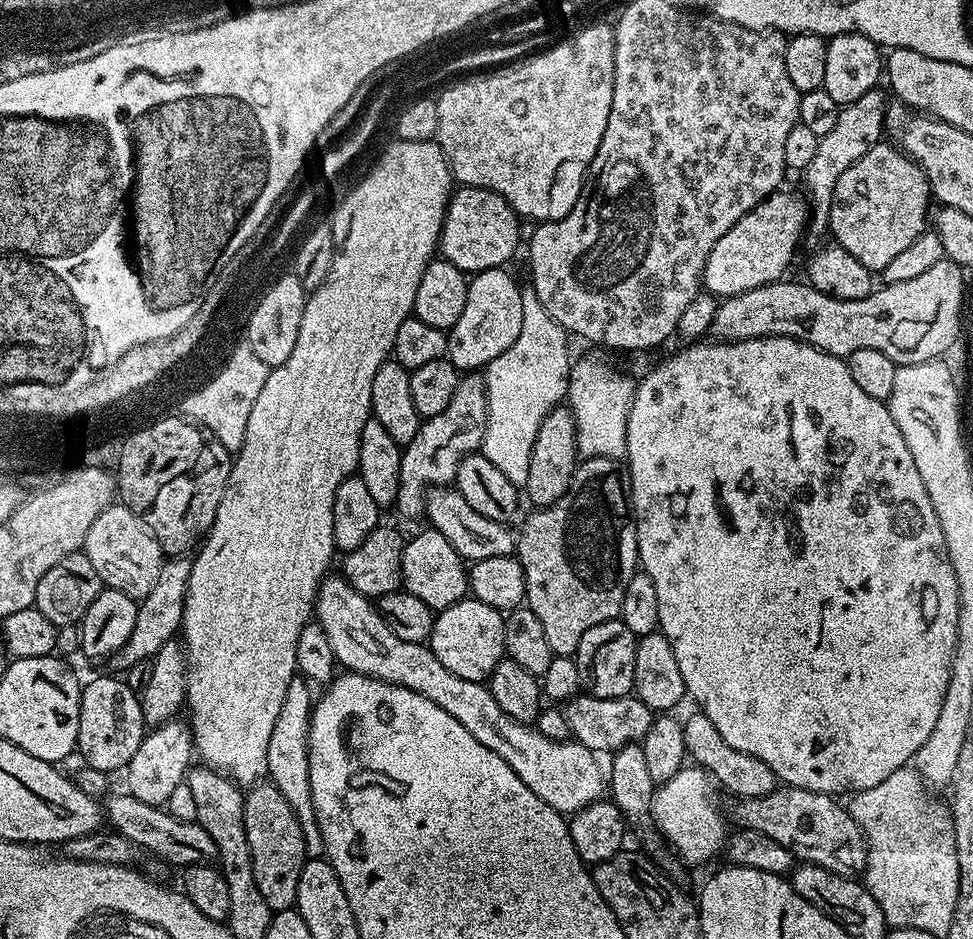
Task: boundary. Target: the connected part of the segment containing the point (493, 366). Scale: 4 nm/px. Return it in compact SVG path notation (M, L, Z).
M531 286L521 287L522 294L522 330L518 338L514 338L514 346L506 350L506 354L498 354L494 362L490 362L486 369L486 381L488 388L488 421L486 422L486 434L482 445L482 454L510 478L517 486L523 486L526 482L526 474L530 471L530 454L534 450L534 440L538 438L538 430L550 414L550 410L557 407L568 394L568 374L570 371L570 359L568 360L569 333L564 327L542 306L538 294Z

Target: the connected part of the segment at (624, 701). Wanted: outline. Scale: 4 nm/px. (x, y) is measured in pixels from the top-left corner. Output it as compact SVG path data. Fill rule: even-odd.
M577 694L563 705L564 720L568 723L571 739L597 754L611 754L622 746L643 741L646 730L650 730L654 713L635 695L622 698L594 698Z

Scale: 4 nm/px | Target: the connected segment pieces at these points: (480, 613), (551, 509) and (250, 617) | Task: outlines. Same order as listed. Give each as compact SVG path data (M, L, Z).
M475 598L459 600L454 606L439 609L432 627L430 647L438 662L458 674L458 678L487 681L494 666L498 666L504 655L504 616L494 606Z
M589 456L576 465L570 486L558 502L536 508L524 520L514 540L514 555L524 568L526 606L538 614L553 657L575 657L582 634L598 622L615 620L630 578L638 571L636 521L630 499L630 478L624 460Z
M397 139L395 143L381 154L380 161L369 170L368 177L341 202L336 217L331 217L333 238L338 245L332 270L321 287L313 291L304 301L302 326L298 326L298 342L294 342L294 350L290 350L290 358L286 358L282 366L269 371L266 386L262 386L262 391L258 393L258 402L254 402L254 410L250 410L250 422L246 422L246 438L242 442L240 451L235 453L228 485L222 494L222 502L218 502L218 514L192 560L190 582L184 603L182 643L184 652L188 656L186 712L192 715L190 727L194 752L199 759L200 756L204 759L201 761L207 767L223 772L241 786L261 783L268 775L266 748L270 746L270 734L274 731L274 722L278 722L278 710L282 710L282 698L286 698L286 686L290 686L292 677L298 672L296 666L298 634L302 634L304 627L313 619L316 593L320 590L321 580L329 571L328 563L332 560L332 554L337 551L334 540L335 494L342 486L342 482L357 471L362 426L366 426L366 422L372 416L374 374L378 374L378 366L382 366L392 356L398 326L402 326L402 322L413 315L414 294L418 294L418 282L422 282L422 274L426 266L437 255L440 231L444 225L444 216L448 213L449 199L454 191L452 170L448 166L444 151L440 149L435 139L426 141Z

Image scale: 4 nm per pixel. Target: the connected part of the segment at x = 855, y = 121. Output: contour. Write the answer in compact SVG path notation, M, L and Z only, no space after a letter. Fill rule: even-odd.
M877 86L866 90L866 94L862 94L862 98L843 105L838 114L838 122L834 126L834 130L830 130L830 134L820 137L820 141L818 142L818 154L814 154L814 162L810 162L810 166L804 169L802 173L805 188L803 188L803 191L806 193L806 199L810 205L811 231L821 231L823 233L825 229L827 229L830 202L834 196L834 186L838 182L838 178L842 178L842 174L846 174L846 170L850 170L850 166L854 166L854 162L858 162L858 158L862 158L862 154L866 154L866 150L870 150L876 144L881 143L882 137L885 135L884 119L886 118L886 110L890 103L886 92L886 97L884 97L882 89L883 87Z

